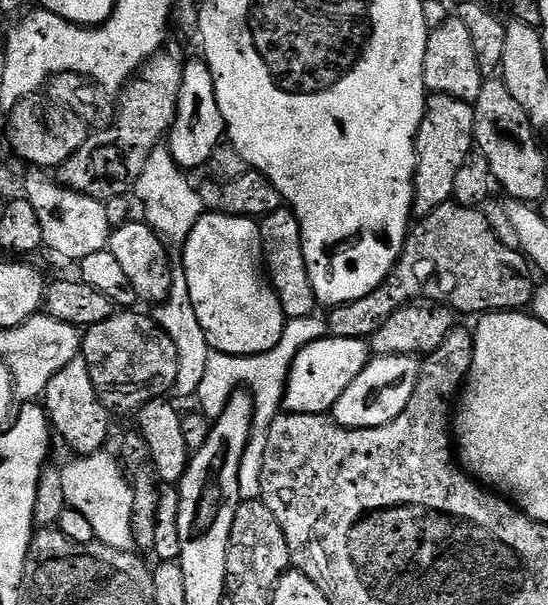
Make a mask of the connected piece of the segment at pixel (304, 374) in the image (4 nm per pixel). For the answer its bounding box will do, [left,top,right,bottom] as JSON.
[283,336,369,415]

